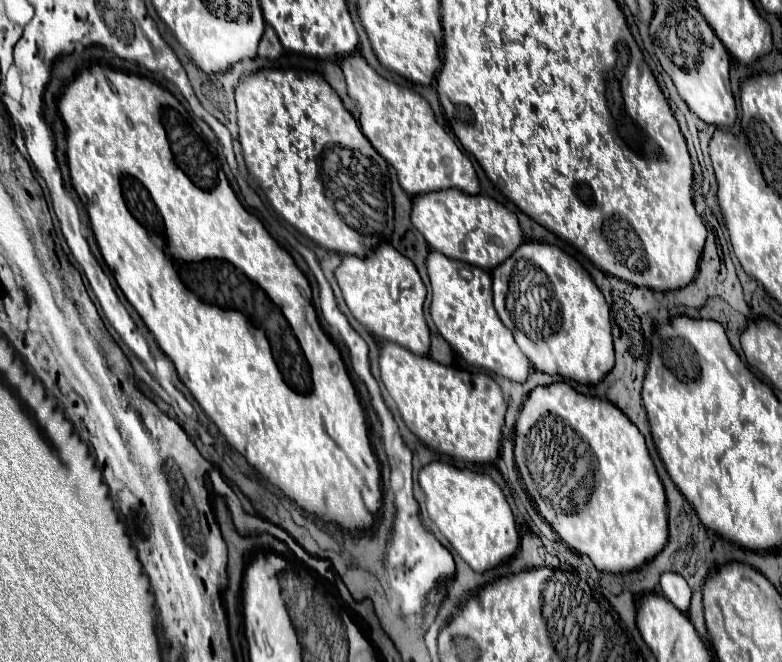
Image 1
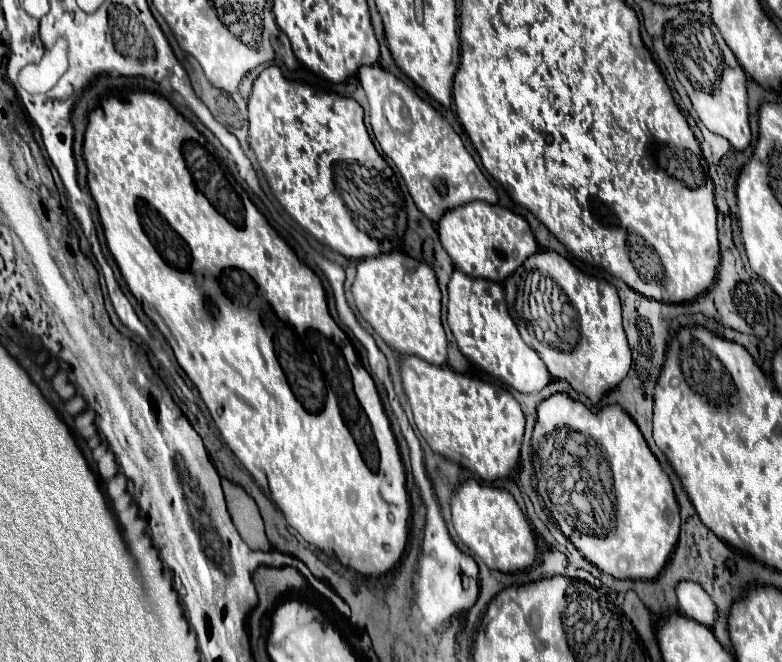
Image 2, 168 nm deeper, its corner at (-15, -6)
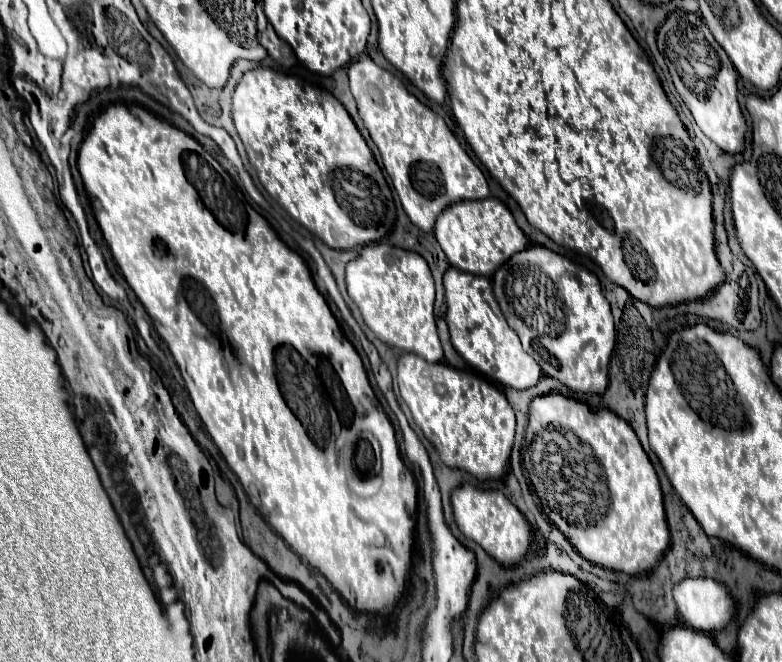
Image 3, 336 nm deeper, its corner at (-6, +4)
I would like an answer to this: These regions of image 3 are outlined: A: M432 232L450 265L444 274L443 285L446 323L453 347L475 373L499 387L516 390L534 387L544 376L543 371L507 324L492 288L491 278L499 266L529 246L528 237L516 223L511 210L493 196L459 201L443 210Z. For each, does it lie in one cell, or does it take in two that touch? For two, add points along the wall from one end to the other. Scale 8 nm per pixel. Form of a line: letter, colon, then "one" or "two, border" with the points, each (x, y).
A: two, border (450, 267), (453, 266), (473, 274), (482, 274), (490, 279)

